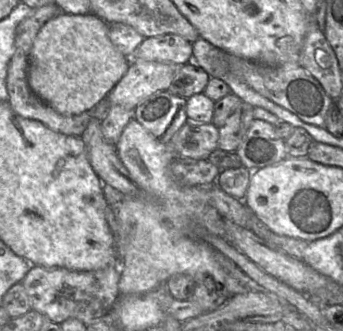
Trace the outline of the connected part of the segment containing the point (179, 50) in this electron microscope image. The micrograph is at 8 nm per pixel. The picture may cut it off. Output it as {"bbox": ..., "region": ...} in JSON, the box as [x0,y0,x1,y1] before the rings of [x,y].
{"bbox":[134,34,193,66],"region":[[[176,34],[145,38],[134,52],[135,59],[182,66],[193,61],[193,45]]]}

